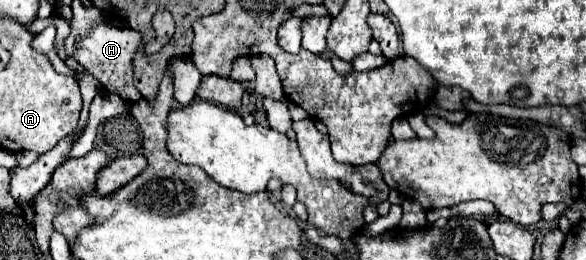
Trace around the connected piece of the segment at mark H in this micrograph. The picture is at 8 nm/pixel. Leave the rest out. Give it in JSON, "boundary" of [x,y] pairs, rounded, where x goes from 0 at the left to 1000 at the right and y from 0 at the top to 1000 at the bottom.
{"boundary":[[[164,92],[157,131],[147,146],[133,146],[126,223],[143,246],[181,338],[181,354],[201,362],[218,400],[239,385],[239,354],[229,331],[229,208],[242,177],[242,138],[222,108],[195,108],[188,92]]]}

